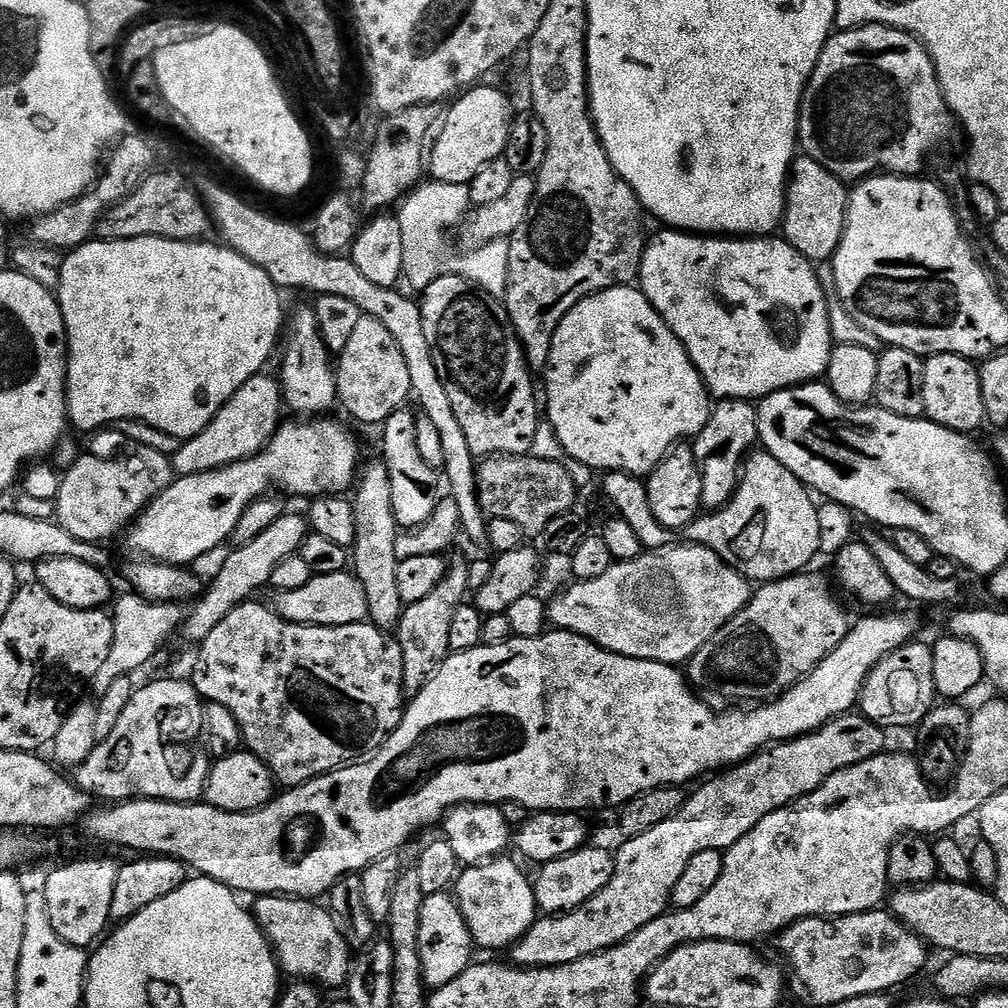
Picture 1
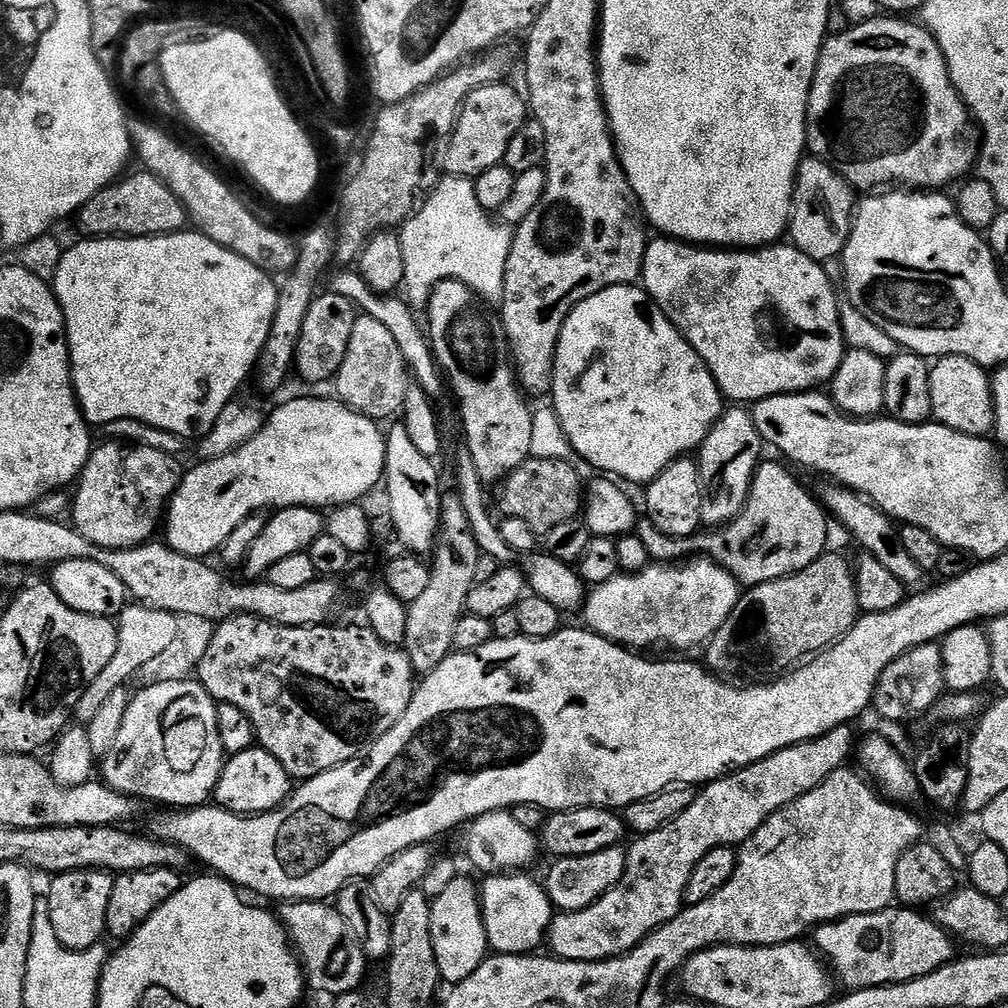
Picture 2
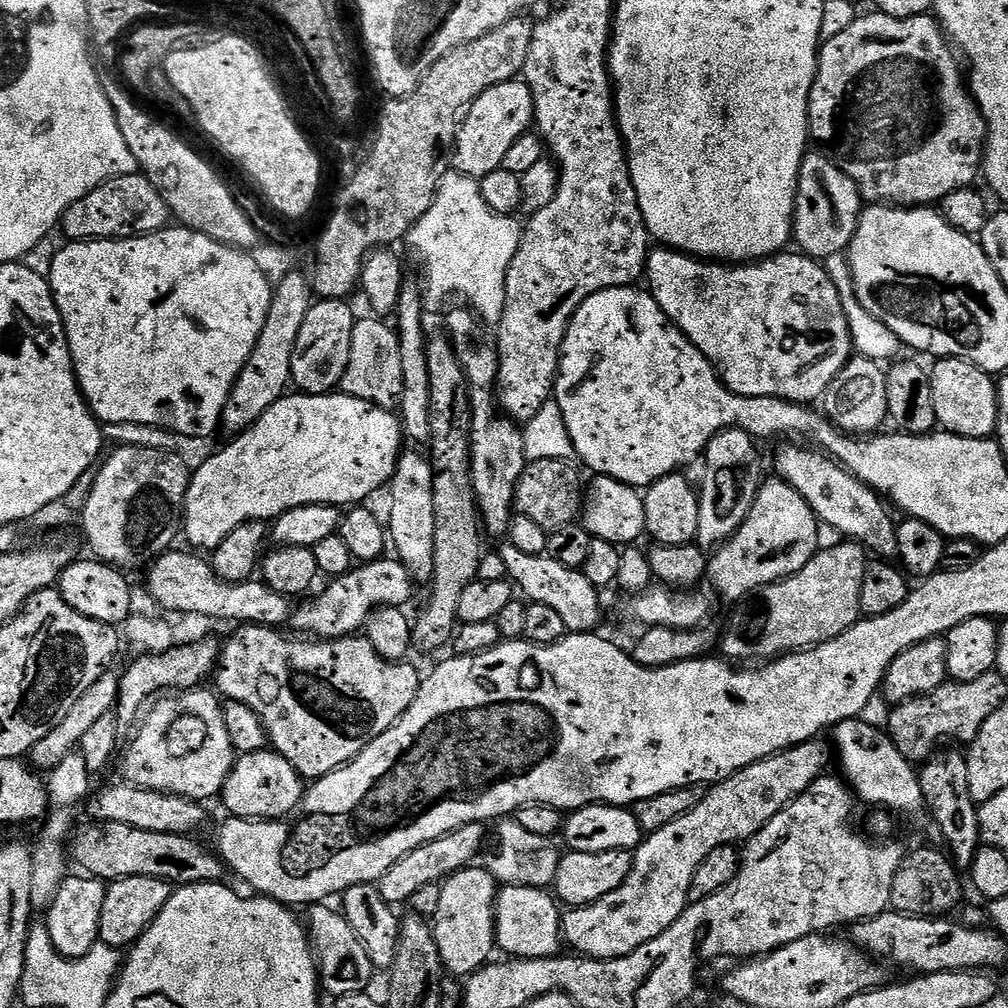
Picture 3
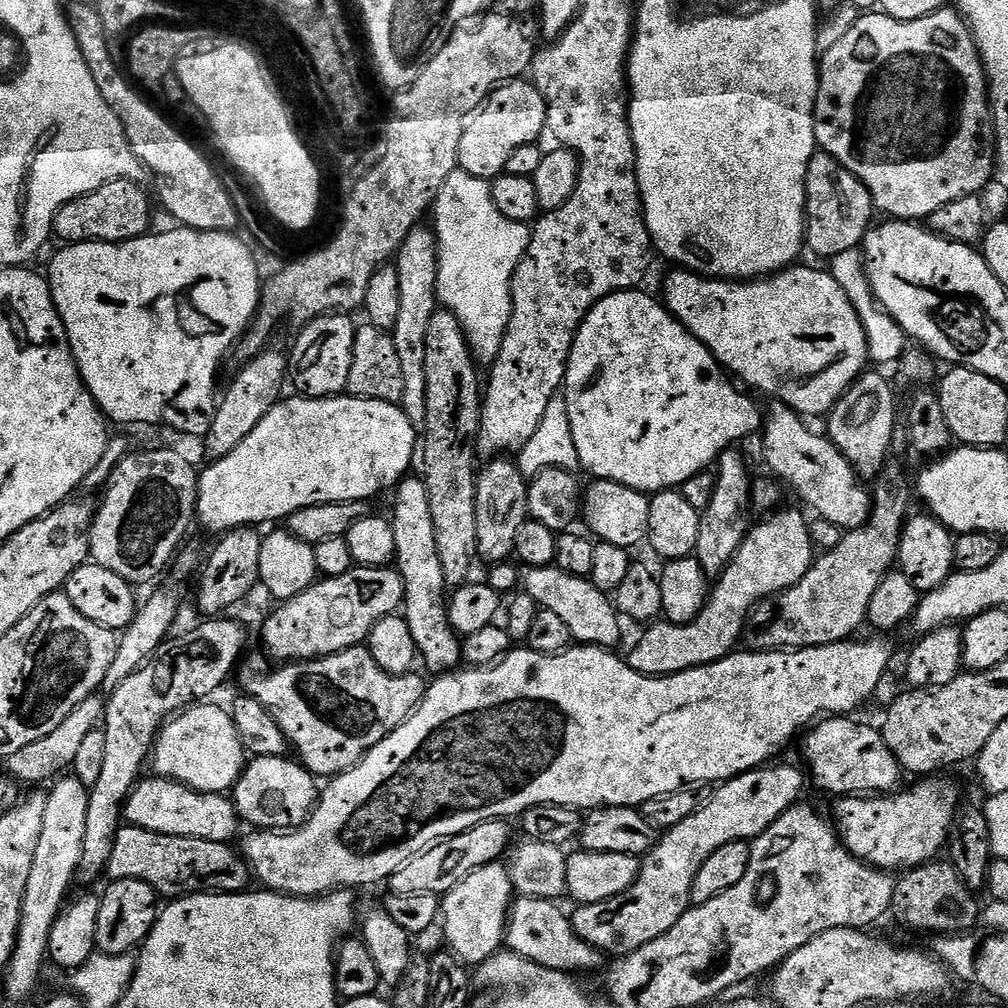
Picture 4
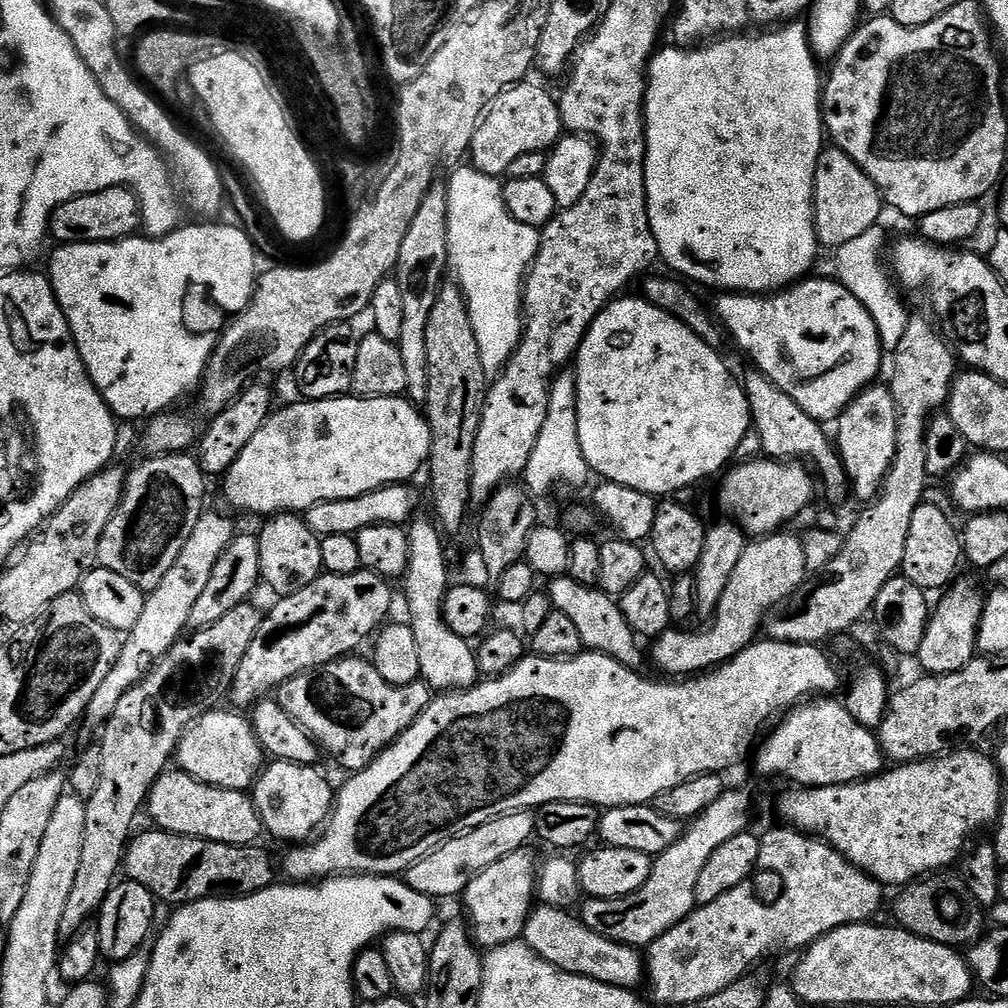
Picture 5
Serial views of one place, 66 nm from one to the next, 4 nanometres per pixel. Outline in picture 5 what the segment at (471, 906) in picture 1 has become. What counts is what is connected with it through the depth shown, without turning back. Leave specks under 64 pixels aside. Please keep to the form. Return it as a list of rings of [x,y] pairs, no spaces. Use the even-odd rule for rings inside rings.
[[[533,907],[524,926],[523,941],[543,960],[566,970],[575,976],[594,978],[615,988],[639,989],[646,976],[646,960],[629,944],[619,944],[594,934],[584,925],[583,919],[572,917],[571,911],[563,908]]]

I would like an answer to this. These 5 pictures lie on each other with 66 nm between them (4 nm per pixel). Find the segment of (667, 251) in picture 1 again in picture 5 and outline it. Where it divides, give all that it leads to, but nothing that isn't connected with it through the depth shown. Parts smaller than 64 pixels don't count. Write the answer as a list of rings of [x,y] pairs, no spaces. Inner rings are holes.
[[[805,278],[787,290],[771,294],[726,292],[717,295],[714,315],[723,331],[732,335],[733,342],[756,363],[753,365],[766,378],[770,378],[770,382],[774,382],[774,386],[778,386],[778,390],[782,390],[782,394],[794,398],[812,420],[832,422],[861,390],[879,377],[876,375],[880,372],[882,349],[874,318],[870,318],[866,306],[862,306],[839,279],[812,279]]]

